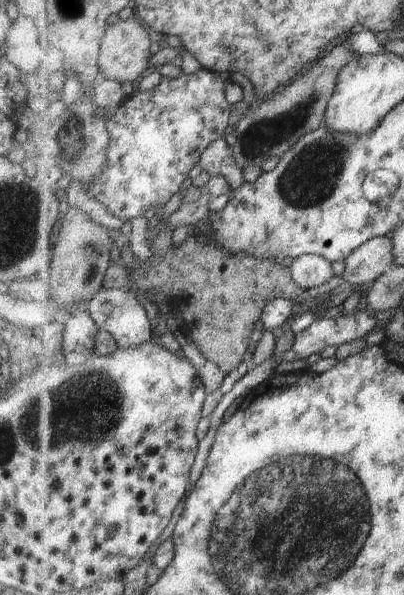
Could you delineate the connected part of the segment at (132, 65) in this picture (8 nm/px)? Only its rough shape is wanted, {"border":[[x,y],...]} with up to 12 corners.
{"border":[[137,16],[110,24],[101,78],[137,83],[152,41]]}

